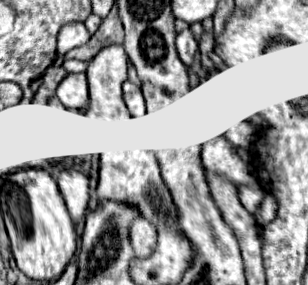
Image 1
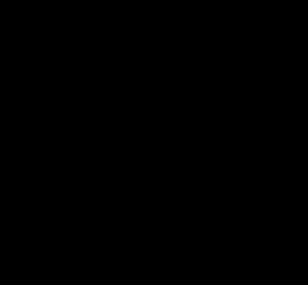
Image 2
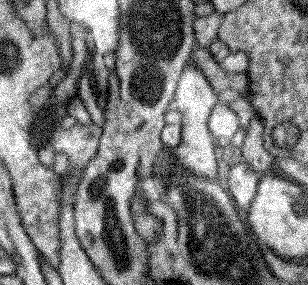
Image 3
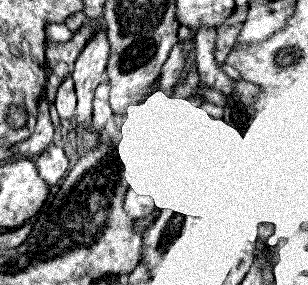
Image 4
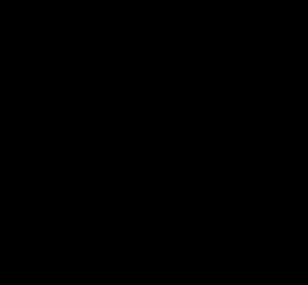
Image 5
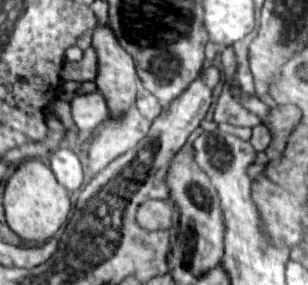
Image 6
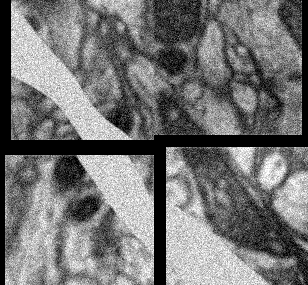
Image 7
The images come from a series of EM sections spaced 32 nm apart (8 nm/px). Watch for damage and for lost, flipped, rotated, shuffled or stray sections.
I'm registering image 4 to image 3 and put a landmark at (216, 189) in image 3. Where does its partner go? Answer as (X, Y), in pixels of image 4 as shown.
(78, 168)

